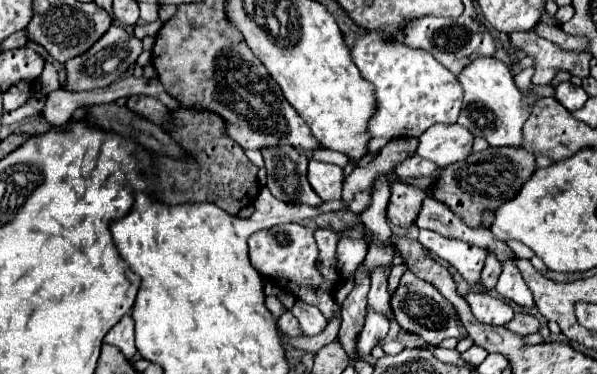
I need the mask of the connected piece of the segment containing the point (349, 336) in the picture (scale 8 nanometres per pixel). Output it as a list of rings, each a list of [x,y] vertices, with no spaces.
[[[360,266],[360,272],[356,272],[354,290],[350,292],[350,296],[342,304],[342,328],[340,328],[340,334],[338,334],[338,342],[348,352],[350,358],[354,356],[356,336],[358,336],[358,330],[362,328],[364,316],[366,316],[368,284],[370,284],[370,278],[364,272],[364,268]]]

